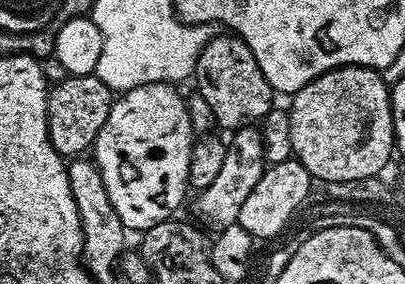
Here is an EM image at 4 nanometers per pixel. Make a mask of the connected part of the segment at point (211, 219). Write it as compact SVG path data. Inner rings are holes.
M256 127L238 128L232 133L232 136L233 141L230 139L225 149L223 170L219 170L219 174L215 177L215 182L211 182L211 186L200 189L196 193L197 201L193 204L194 210L197 211L198 218L196 217L196 219L206 229L220 230L237 223L239 210L243 206L243 202L247 202L247 194L251 194L251 190L255 190L255 182L259 182L259 178L265 173L267 167L264 142Z

